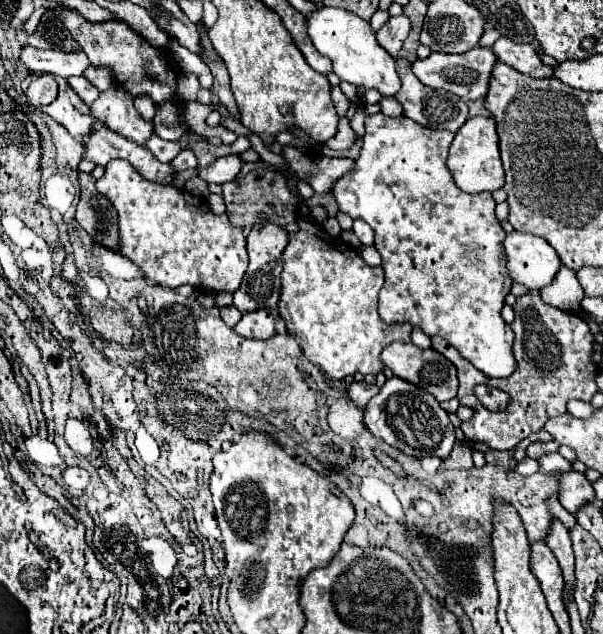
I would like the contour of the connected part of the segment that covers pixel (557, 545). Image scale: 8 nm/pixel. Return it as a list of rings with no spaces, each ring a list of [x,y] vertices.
[[[555,521],[551,525],[551,531],[545,543],[553,551],[553,555],[559,559],[563,579],[565,579],[563,595],[573,595],[575,593],[575,557],[573,557],[573,545],[571,545],[569,531],[563,527],[561,521]]]

